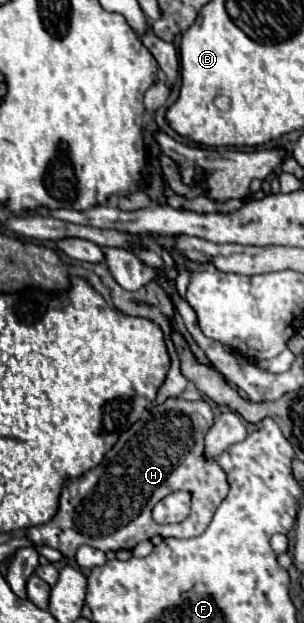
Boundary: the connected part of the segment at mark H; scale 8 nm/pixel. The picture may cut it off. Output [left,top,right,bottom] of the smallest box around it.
[25,397,229,561]

